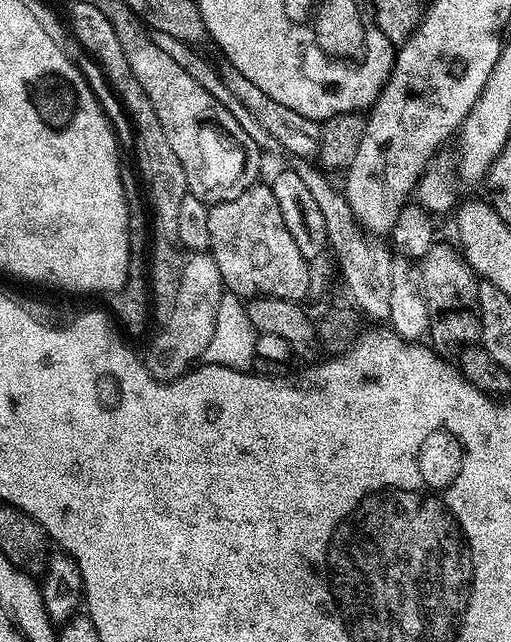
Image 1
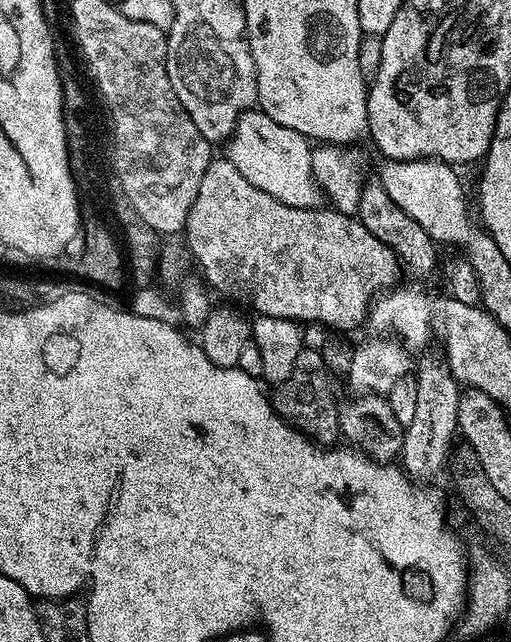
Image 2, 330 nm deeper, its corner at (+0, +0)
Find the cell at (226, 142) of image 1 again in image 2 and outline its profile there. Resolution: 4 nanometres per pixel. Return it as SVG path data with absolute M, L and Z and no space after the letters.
M249 110L238 118L231 136L226 141L226 159L234 162L238 174L258 190L278 198L286 206L319 208L322 204L320 183L312 173L312 149L307 136L290 130L259 110Z

